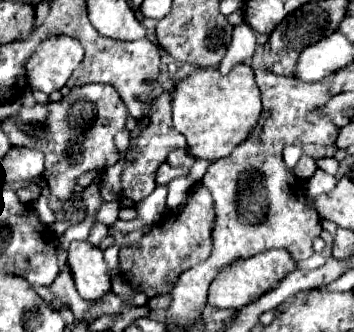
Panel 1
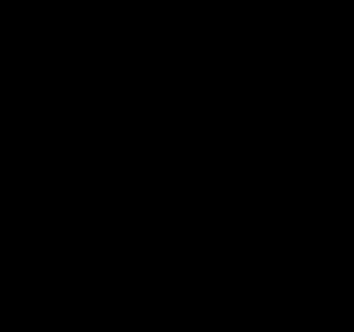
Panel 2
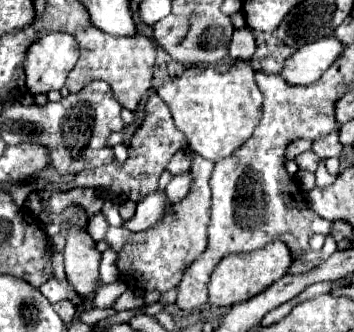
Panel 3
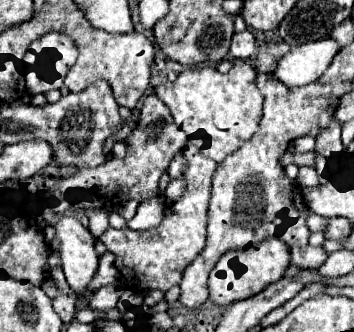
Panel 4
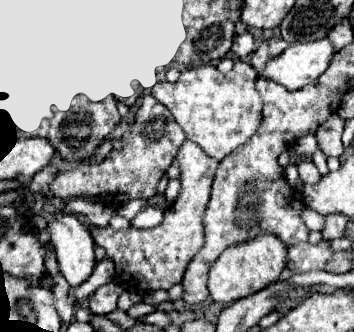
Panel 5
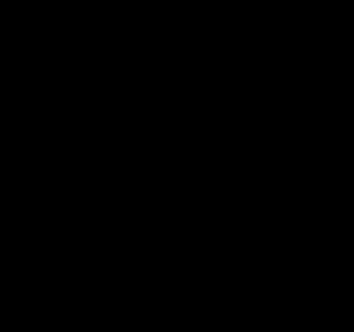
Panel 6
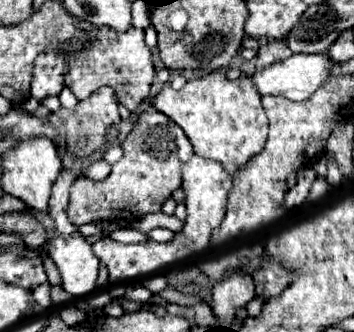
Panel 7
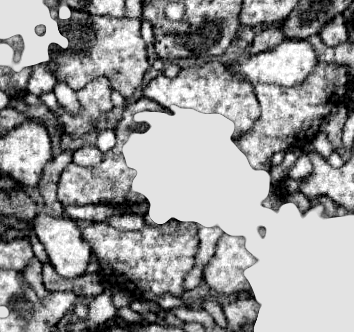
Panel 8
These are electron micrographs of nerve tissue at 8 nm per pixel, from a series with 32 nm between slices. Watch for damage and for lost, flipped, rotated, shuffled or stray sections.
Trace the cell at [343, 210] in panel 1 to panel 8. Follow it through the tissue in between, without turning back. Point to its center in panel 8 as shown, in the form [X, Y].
[343, 186]

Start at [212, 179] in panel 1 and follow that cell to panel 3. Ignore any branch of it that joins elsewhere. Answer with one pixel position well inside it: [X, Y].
[255, 202]

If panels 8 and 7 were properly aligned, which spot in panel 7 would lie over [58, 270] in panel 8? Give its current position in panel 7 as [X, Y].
[66, 286]

